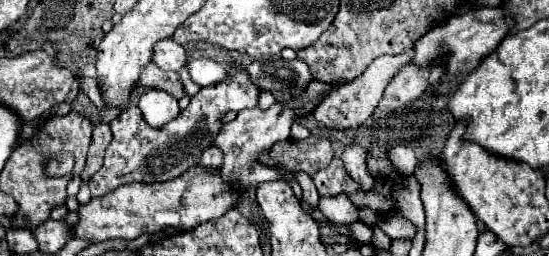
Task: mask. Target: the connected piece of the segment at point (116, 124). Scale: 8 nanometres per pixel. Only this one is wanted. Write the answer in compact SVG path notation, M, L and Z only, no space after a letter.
M231 65L229 81L203 87L191 97L189 107L181 111L175 121L163 125L163 129L151 129L143 121L141 109L137 105L129 105L109 123L113 139L105 151L103 167L89 179L91 193L105 195L129 183L163 183L181 177L191 167L199 165L199 155L203 155L203 149L211 145L215 133L219 133L219 127L223 125L221 117L229 111L255 107L257 95L259 89L249 81L245 69Z

